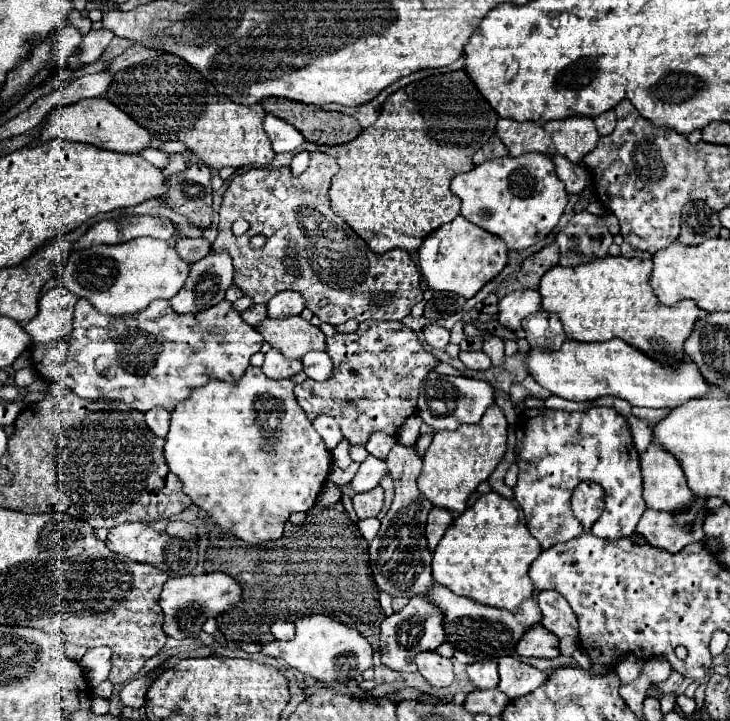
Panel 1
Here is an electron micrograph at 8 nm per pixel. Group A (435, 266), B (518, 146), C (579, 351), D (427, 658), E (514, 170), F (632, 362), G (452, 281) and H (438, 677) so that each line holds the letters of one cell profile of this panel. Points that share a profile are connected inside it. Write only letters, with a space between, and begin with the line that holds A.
A G
B
C F
D H
E

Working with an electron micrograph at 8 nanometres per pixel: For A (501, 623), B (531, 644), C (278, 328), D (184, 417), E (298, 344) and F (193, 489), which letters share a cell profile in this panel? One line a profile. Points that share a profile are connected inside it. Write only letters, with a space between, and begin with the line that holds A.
A
B
C E
D F

